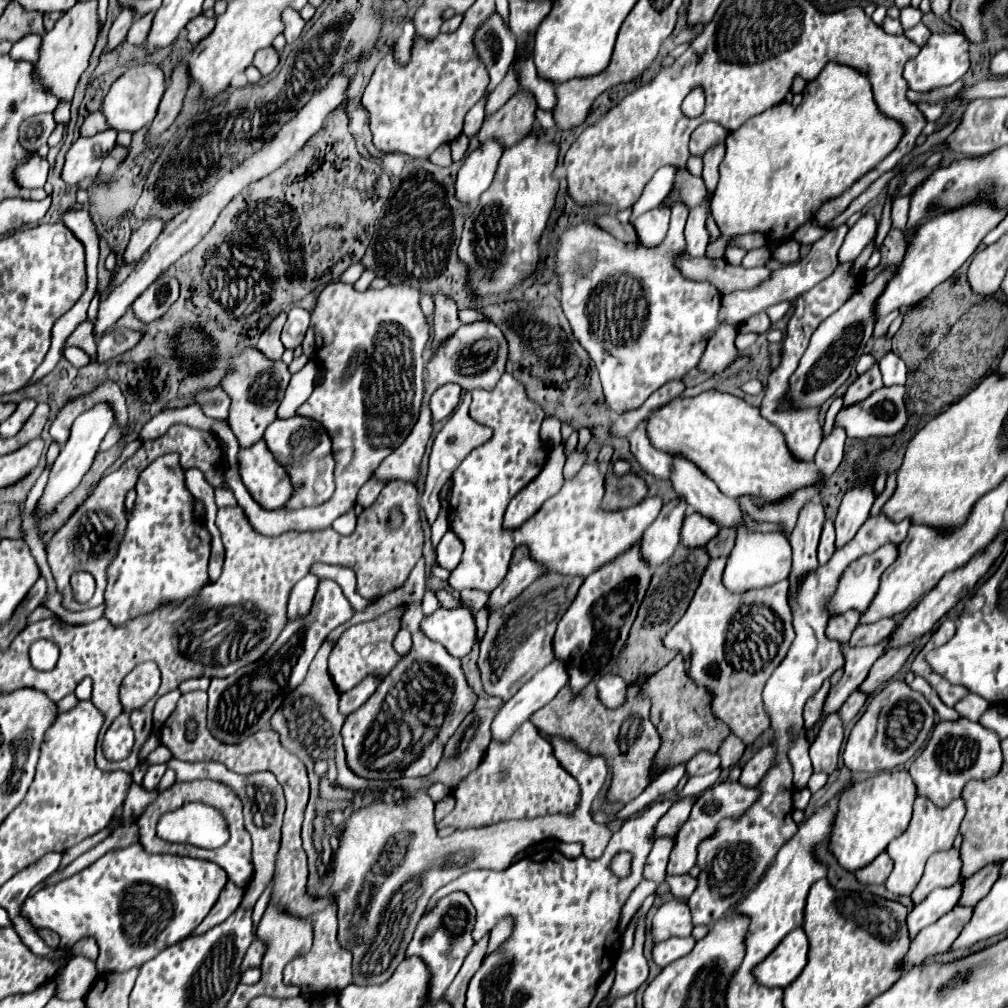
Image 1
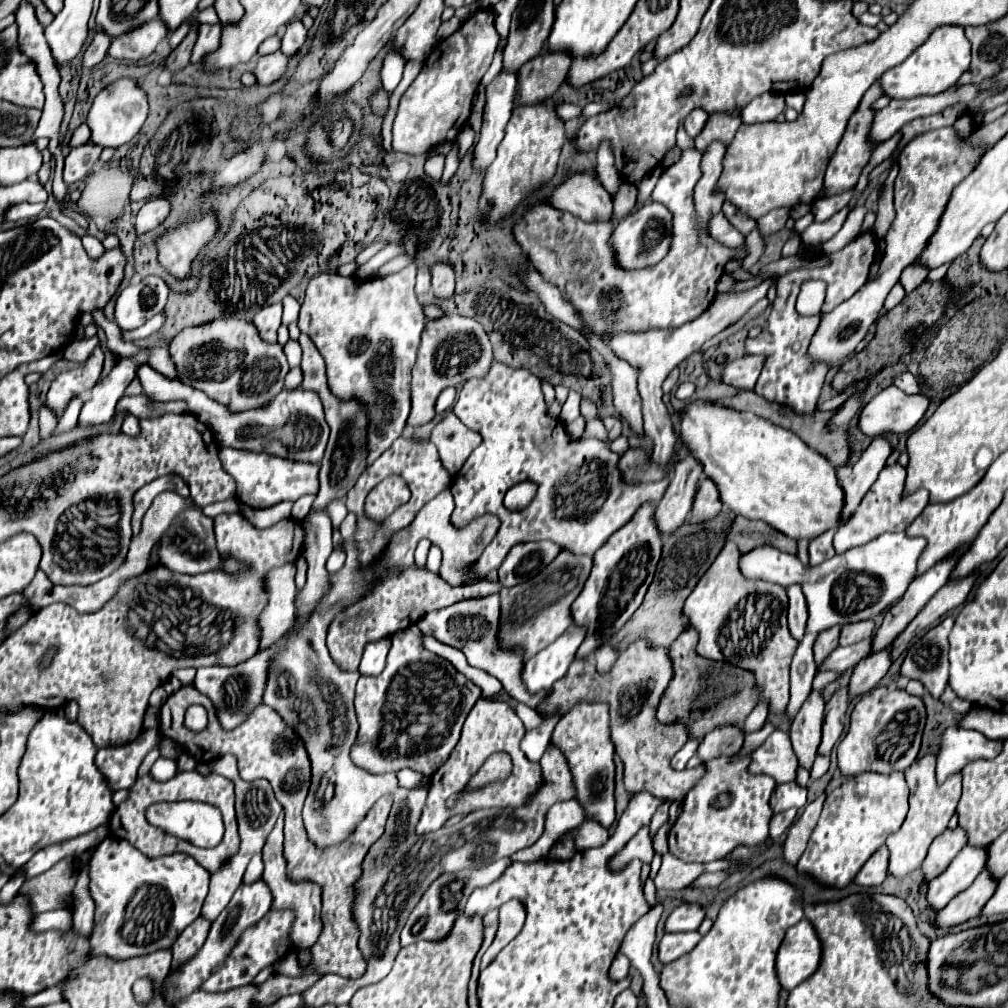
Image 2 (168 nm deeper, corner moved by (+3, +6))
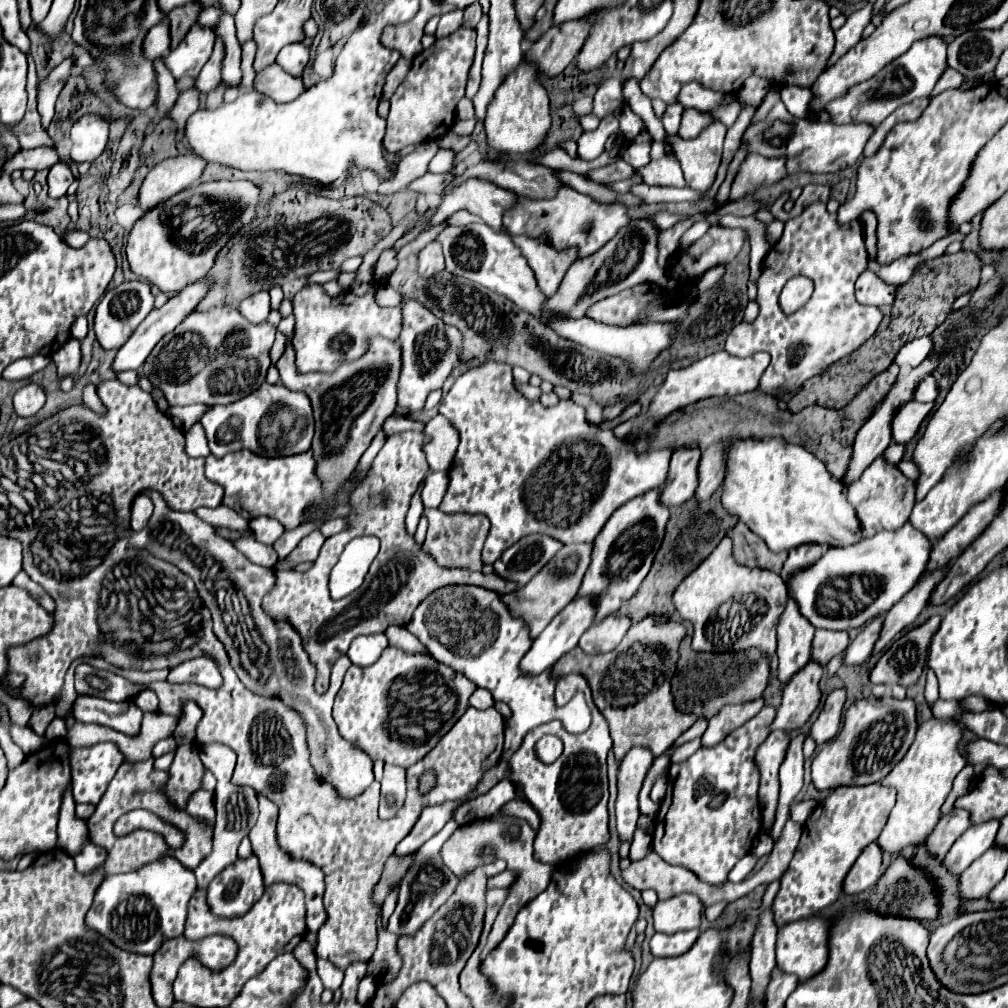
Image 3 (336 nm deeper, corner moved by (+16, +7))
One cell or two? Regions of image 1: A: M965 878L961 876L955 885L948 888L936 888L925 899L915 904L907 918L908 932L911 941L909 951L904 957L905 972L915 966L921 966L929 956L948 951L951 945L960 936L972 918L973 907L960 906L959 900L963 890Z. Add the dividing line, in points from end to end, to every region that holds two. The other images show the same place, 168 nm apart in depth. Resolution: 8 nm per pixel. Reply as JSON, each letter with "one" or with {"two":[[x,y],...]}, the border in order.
{"A":{"two":[[958,904],[924,927],[912,939]]}}

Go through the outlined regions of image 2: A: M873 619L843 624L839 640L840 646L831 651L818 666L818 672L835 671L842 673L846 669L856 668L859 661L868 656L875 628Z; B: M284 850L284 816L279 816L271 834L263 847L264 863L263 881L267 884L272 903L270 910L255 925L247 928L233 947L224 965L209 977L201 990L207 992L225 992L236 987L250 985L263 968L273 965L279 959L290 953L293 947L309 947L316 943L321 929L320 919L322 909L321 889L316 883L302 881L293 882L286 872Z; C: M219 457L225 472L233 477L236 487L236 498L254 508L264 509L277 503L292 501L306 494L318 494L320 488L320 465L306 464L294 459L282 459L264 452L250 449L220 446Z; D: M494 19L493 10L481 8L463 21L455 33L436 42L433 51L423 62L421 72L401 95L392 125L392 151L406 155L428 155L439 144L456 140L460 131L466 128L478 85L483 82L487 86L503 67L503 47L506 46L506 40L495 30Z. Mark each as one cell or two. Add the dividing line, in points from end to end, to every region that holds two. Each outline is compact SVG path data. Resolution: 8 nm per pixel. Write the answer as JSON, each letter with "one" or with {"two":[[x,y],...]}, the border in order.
{"A":{"two":[[871,638],[855,642],[840,646]]},"B":{"two":[[270,910],[288,909],[293,914],[288,932],[288,941],[292,947]]},"C":"one","D":{"two":[[500,36],[492,61],[481,78],[482,81]]}}

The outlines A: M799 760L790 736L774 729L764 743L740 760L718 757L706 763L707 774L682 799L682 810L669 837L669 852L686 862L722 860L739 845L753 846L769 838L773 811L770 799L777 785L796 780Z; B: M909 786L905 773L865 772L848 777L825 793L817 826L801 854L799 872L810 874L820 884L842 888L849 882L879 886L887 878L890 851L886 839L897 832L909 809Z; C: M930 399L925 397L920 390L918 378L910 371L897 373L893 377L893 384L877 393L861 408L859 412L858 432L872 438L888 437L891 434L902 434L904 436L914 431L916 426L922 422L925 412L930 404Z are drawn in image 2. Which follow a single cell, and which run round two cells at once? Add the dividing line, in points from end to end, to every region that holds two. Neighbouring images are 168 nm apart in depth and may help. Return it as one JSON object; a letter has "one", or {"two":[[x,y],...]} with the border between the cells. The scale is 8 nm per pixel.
{"A":{"two":[[750,756],[747,770],[754,774],[766,774],[777,784]]},"B":{"two":[[885,844],[860,867],[853,878],[854,881]]},"C":{"two":[[892,385],[894,384],[908,393],[920,393]]}}

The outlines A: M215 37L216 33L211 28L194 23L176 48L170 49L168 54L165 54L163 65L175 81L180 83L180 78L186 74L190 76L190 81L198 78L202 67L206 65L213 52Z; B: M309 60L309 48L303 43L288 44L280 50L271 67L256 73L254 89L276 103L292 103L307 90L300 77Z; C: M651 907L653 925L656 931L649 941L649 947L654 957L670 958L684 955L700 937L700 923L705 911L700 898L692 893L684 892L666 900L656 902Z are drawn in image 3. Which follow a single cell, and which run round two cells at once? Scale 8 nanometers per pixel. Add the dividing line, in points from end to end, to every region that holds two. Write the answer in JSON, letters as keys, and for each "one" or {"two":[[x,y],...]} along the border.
{"A":"one","B":{"two":[[275,63],[290,75],[299,77]]},"C":{"two":[[698,929],[693,927],[673,933],[656,933]]}}

